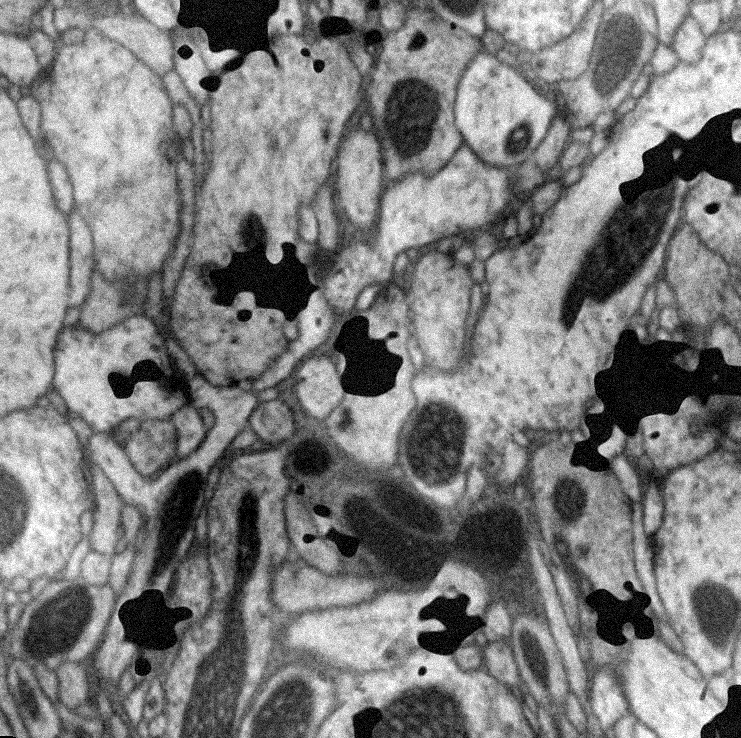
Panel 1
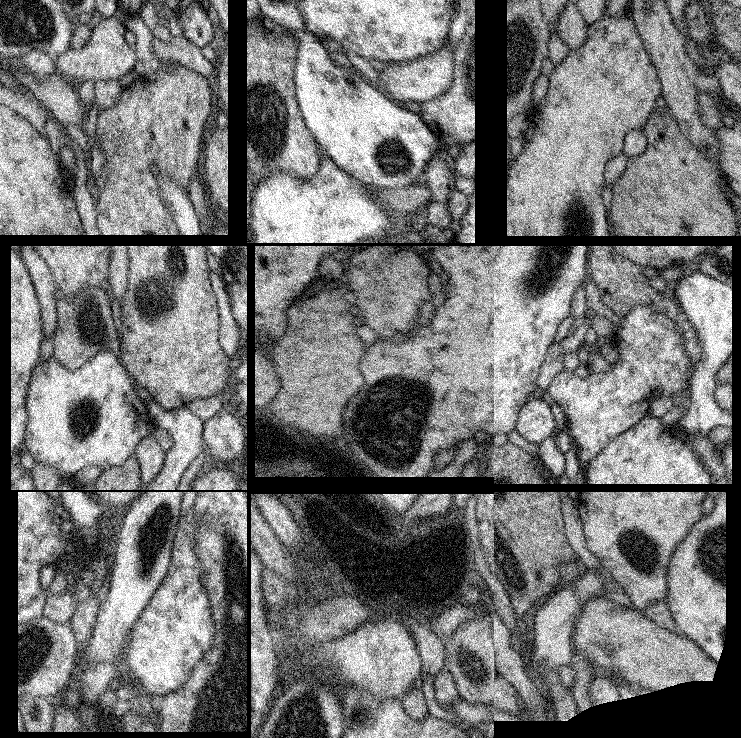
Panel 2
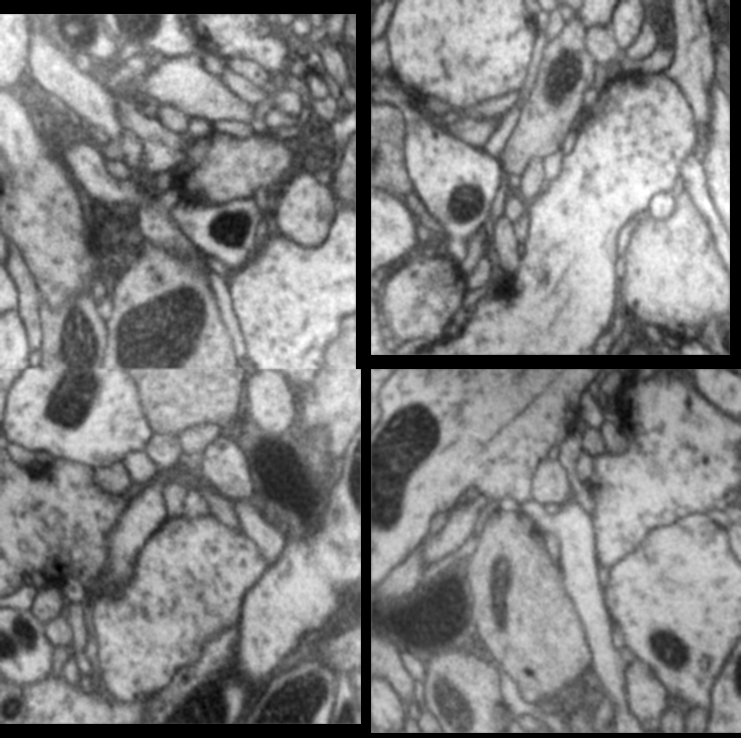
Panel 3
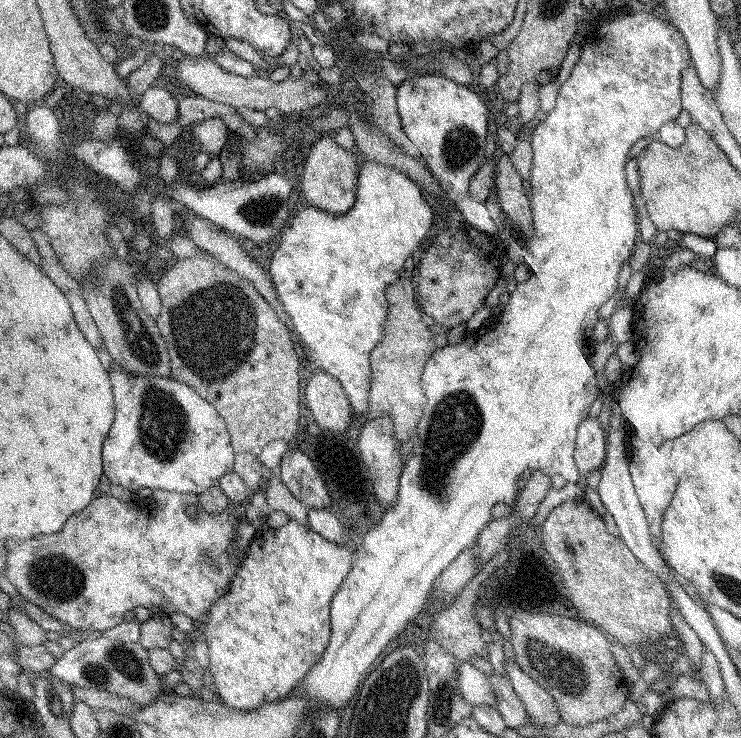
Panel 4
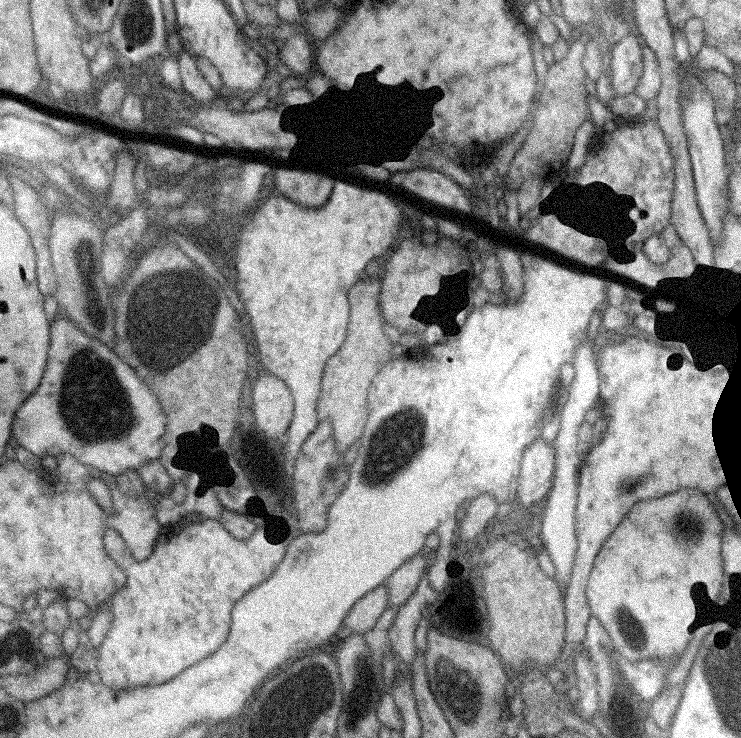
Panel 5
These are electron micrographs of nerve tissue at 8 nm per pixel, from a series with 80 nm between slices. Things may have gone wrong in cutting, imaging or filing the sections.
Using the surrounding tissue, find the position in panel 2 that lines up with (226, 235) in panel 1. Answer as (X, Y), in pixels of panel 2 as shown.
(155, 255)

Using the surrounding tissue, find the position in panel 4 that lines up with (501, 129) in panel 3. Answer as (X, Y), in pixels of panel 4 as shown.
(490, 60)

